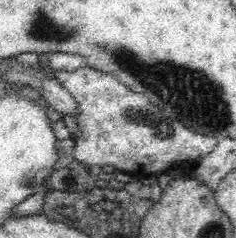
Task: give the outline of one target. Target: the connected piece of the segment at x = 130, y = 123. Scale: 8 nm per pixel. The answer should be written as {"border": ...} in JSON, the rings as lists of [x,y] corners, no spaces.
{"border":[[[44,52],[37,53],[37,59],[42,69],[52,70],[52,76],[75,100],[77,131],[72,132],[71,138],[76,144],[73,160],[78,163],[108,164],[142,181],[169,172],[178,165],[195,168],[201,158],[210,154],[217,145],[217,137],[188,130],[181,122],[153,106],[144,95],[128,89],[112,74],[88,66],[74,72],[56,70],[51,68],[49,55]]]}

